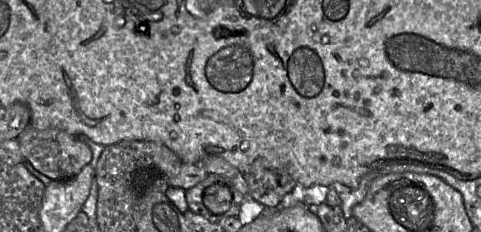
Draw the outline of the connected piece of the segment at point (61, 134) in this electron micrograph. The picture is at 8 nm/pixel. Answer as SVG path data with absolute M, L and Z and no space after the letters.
M30 124L17 138L26 161L51 180L75 177L92 160L91 148L77 136L58 129L38 130Z

